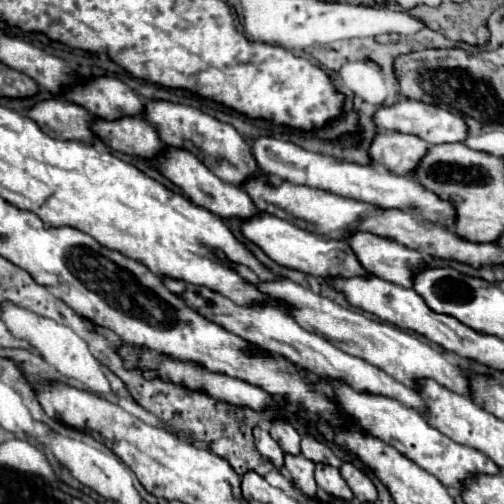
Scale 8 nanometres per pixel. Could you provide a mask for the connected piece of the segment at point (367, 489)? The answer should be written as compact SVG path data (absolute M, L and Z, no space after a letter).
M343 464L339 472L359 502L375 502L377 500L377 490L365 472L355 468L353 464Z

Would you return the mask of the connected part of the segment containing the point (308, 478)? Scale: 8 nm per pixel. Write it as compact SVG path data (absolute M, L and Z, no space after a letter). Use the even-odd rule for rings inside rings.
M285 456L285 472L307 498L317 496L315 464L311 460L305 460L305 456Z

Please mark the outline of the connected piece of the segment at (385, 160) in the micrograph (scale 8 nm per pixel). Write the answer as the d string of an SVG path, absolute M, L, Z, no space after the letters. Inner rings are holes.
M377 132L369 146L371 160L383 164L395 174L411 174L413 168L417 166L417 160L421 160L425 152L427 152L425 140L401 132Z

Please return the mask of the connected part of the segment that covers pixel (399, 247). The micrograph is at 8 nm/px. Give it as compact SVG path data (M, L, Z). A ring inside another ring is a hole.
M351 232L343 242L355 252L367 272L405 288L411 288L413 272L425 264L425 258L417 250L371 232Z

